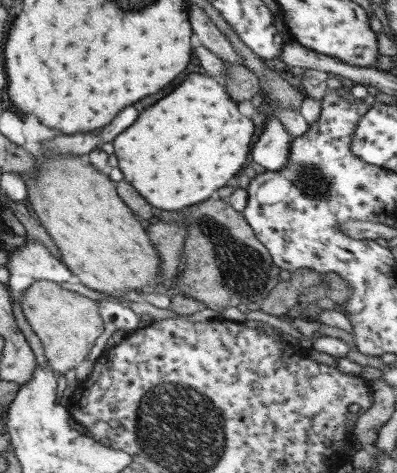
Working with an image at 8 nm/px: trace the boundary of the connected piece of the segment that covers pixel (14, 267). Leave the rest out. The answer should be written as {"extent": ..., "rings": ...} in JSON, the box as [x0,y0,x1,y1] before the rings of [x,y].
{"extent":[6,238,73,303],"rings":[[[25,238],[24,246],[14,252],[8,252],[8,258],[6,266],[10,273],[9,294],[19,303],[33,282],[37,280],[70,282],[73,275],[64,262],[54,258],[50,250],[36,240]]]}

